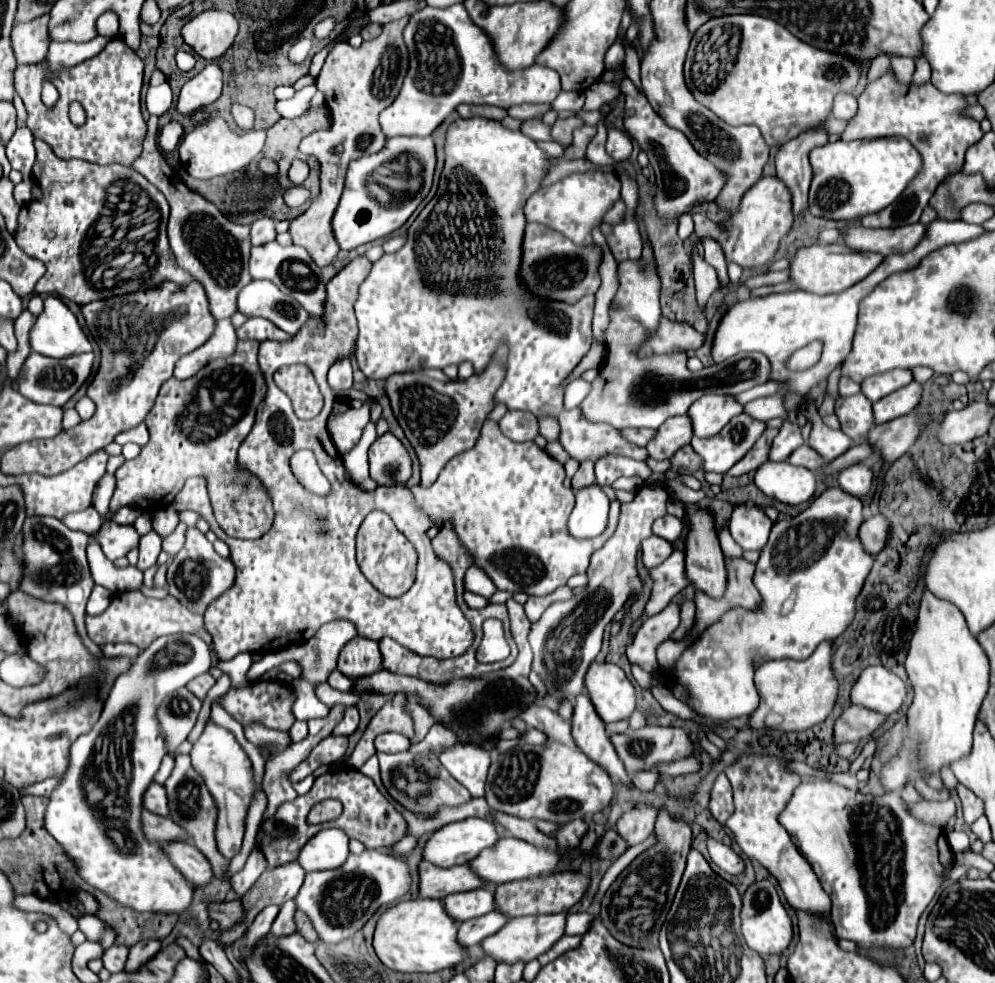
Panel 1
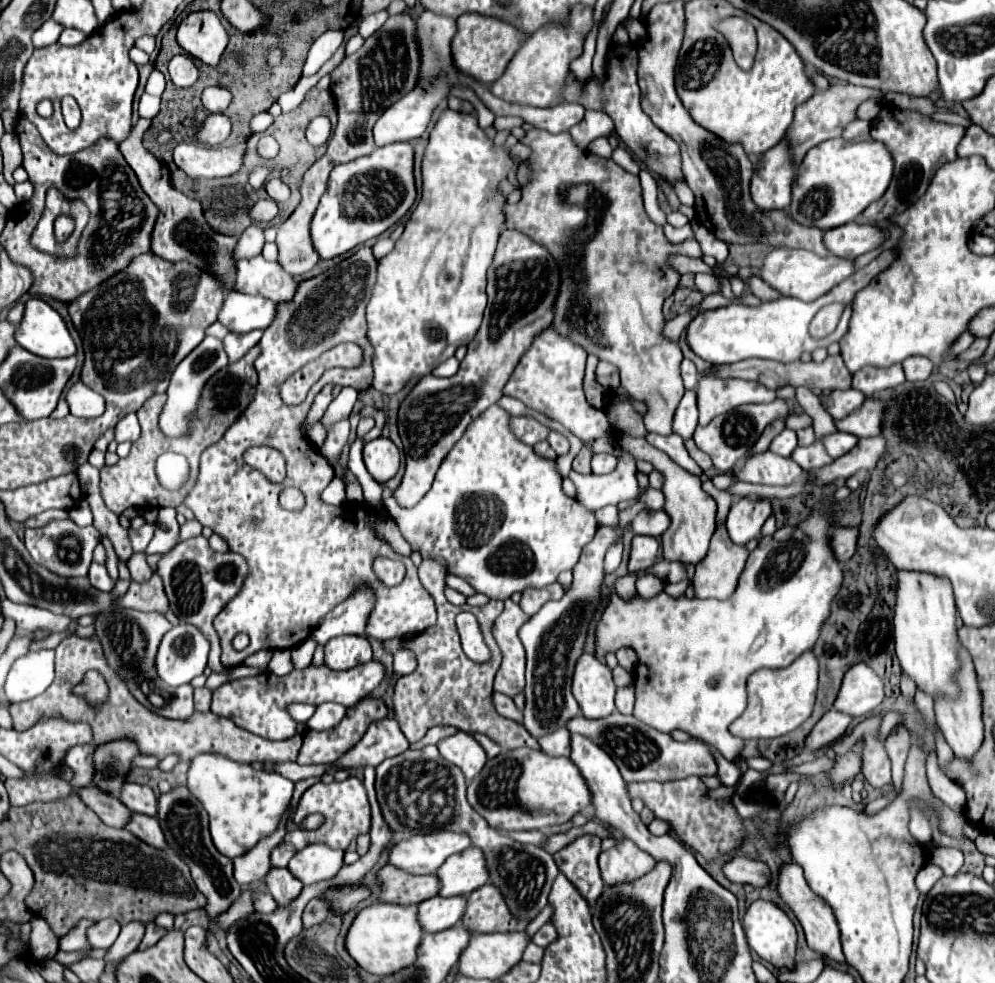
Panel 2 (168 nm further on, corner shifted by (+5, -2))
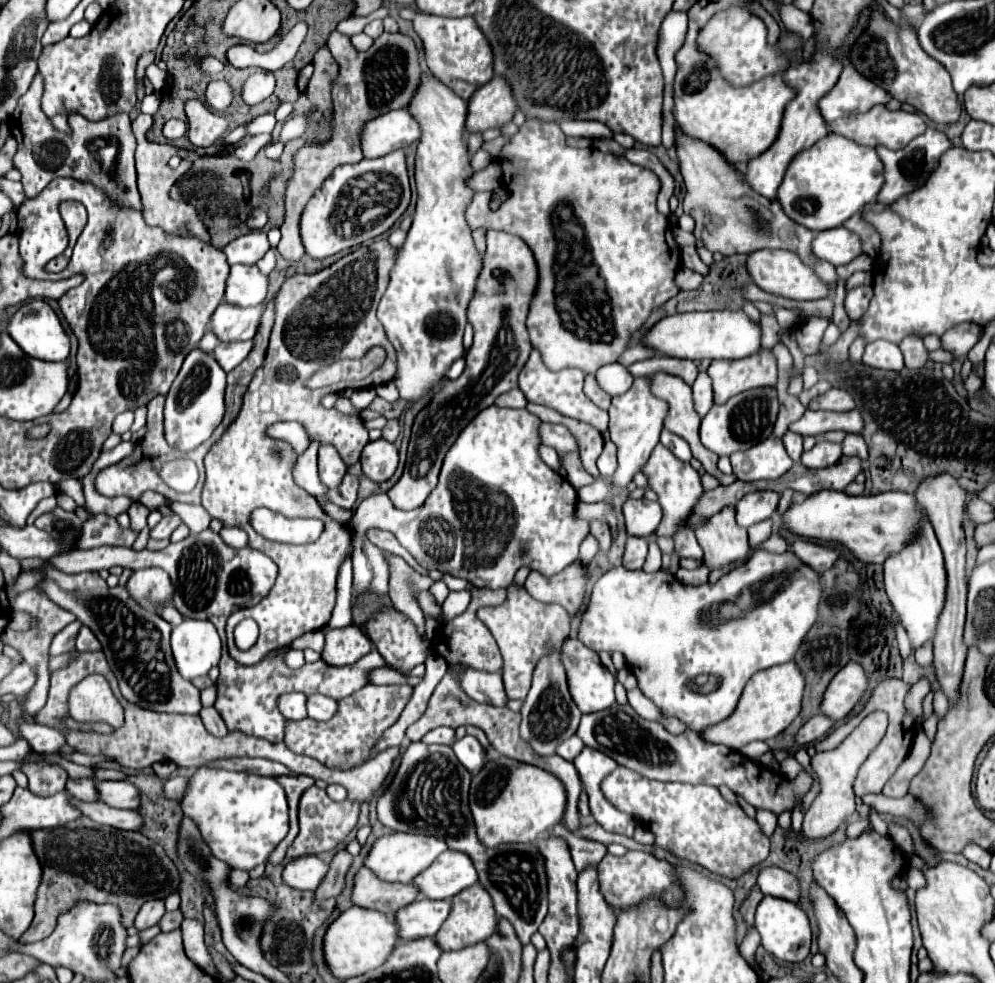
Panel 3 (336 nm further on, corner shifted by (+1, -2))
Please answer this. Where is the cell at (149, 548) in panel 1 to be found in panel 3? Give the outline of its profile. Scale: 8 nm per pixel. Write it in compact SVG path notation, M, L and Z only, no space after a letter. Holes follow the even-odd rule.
M158 567L134 571L128 579L126 589L130 591L130 597L146 609L162 607L172 601L174 595L174 585L170 583L170 577Z

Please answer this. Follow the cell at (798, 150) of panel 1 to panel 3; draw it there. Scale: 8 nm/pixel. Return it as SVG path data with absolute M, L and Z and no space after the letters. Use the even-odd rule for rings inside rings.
M846 65L834 89L820 99L820 111L830 123L834 119L846 117L850 113L864 113L878 103L888 103L892 95L878 87L874 81L858 75L854 65Z

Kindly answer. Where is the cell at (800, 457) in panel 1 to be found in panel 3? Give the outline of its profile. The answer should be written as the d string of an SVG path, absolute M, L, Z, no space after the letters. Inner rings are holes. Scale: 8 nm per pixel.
M820 437L810 451L802 453L802 465L810 469L822 469L834 465L840 457L842 457L842 447L838 443L830 443Z

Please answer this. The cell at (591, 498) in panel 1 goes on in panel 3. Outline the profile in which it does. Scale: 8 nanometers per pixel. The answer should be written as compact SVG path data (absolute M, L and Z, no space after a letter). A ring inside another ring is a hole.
M636 377L632 387L618 397L612 397L610 405L610 437L618 445L618 469L610 477L612 481L612 491L626 491L626 485L632 481L634 473L642 469L642 465L648 461L652 449L658 443L660 431L664 427L668 403L664 399L658 399L650 391L650 377Z

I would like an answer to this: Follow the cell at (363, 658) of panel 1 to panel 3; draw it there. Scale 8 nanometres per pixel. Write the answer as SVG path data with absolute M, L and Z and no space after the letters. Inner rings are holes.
M346 625L340 629L330 629L326 633L322 659L328 665L344 667L362 659L366 653L370 653L370 649L370 639L362 633L362 629L356 625Z

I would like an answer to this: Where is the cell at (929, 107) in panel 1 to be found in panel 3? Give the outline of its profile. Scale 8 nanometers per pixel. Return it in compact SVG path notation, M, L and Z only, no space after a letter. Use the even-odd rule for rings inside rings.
M928 129L924 135L918 135L900 151L890 151L886 147L878 147L876 149L878 157L884 163L884 185L882 185L882 191L878 193L878 203L890 205L890 203L898 201L902 195L912 193L916 189L916 185L922 185L930 177L930 173L938 165L940 155L944 151L948 151L950 147L952 147L952 143L948 141L948 137L936 129Z

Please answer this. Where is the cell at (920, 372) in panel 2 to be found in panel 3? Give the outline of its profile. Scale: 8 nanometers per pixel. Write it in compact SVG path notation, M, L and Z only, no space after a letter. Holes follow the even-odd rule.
M910 335L908 339L904 339L900 343L900 349L904 353L904 361L906 361L906 367L908 369L918 369L926 363L928 359L928 351L924 349L924 343L922 339L918 339L916 335Z

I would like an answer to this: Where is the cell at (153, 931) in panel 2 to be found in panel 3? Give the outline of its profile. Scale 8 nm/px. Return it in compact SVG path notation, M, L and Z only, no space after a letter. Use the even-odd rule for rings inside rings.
M180 909L168 911L168 913L164 913L164 917L160 919L160 927L162 927L162 931L174 931L174 929L180 927L182 919L184 919L184 915L182 915Z

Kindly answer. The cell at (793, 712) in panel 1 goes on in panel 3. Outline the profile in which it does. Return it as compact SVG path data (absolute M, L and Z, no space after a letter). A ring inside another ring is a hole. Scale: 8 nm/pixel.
M794 661L758 671L746 683L746 687L738 699L738 707L734 709L730 719L724 719L722 723L716 723L714 727L706 727L706 731L702 731L702 737L708 743L726 745L736 751L752 741L772 739L778 733L782 733L794 721L794 717L800 713L802 693L804 693L804 677Z

